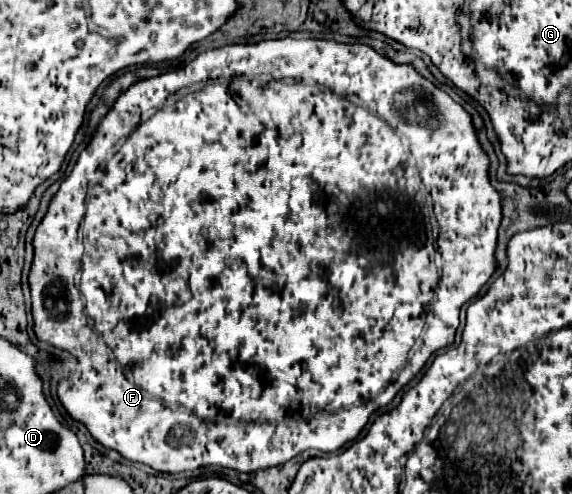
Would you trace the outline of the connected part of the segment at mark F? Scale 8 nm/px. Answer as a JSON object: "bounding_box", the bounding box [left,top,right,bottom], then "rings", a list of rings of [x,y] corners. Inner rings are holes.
{"bounding_box":[28,38,502,474],"rings":[[[276,38],[276,40],[260,40],[260,42],[254,42],[254,44],[232,44],[232,46],[222,46],[222,48],[214,48],[214,50],[208,50],[208,52],[202,52],[202,54],[198,54],[198,56],[196,56],[196,58],[194,58],[194,60],[192,60],[192,62],[190,62],[190,64],[188,64],[188,66],[186,66],[186,68],[182,68],[182,70],[172,70],[172,72],[166,72],[166,74],[160,74],[160,76],[154,76],[154,78],[142,78],[142,80],[138,80],[138,82],[134,82],[134,84],[132,84],[132,86],[130,86],[130,88],[128,88],[128,90],[124,90],[124,92],[122,92],[122,94],[120,94],[120,96],[118,96],[118,98],[116,98],[116,102],[114,102],[114,104],[112,104],[112,108],[110,108],[110,112],[108,112],[108,114],[106,114],[106,116],[104,116],[104,118],[102,118],[102,122],[100,122],[100,126],[98,126],[98,130],[96,130],[96,134],[94,134],[94,136],[92,136],[92,140],[90,140],[90,142],[88,142],[88,146],[87,146],[87,147],[86,147],[86,148],[85,148],[85,149],[84,149],[84,150],[83,150],[83,151],[82,151],[82,152],[81,152],[81,154],[80,154],[80,155],[79,155],[79,156],[80,156],[80,157],[78,157],[78,159],[77,159],[77,161],[76,161],[76,164],[75,164],[75,165],[74,165],[74,167],[73,167],[73,169],[72,169],[72,171],[71,171],[71,172],[70,172],[70,174],[69,174],[69,175],[68,175],[68,176],[67,176],[67,177],[66,177],[66,178],[64,178],[64,180],[62,180],[62,184],[60,184],[60,188],[58,188],[58,192],[56,192],[56,194],[54,194],[54,196],[52,196],[52,200],[50,200],[50,204],[48,204],[48,212],[46,212],[46,214],[44,214],[44,218],[42,218],[42,220],[40,220],[40,224],[38,224],[38,228],[36,228],[36,234],[34,234],[34,240],[32,240],[32,246],[34,246],[34,260],[32,260],[32,268],[30,268],[30,274],[28,274],[28,282],[30,282],[30,296],[32,296],[32,318],[34,318],[34,334],[36,334],[36,338],[38,338],[38,340],[40,340],[40,342],[46,342],[46,344],[50,344],[50,346],[56,346],[56,348],[60,348],[60,350],[66,350],[66,352],[70,352],[70,354],[72,354],[72,356],[74,356],[74,358],[76,358],[76,368],[72,368],[72,370],[70,370],[70,374],[68,374],[68,376],[66,376],[66,378],[62,378],[62,380],[60,380],[60,382],[58,382],[58,398],[60,398],[60,402],[62,402],[62,404],[64,404],[64,408],[66,408],[66,410],[68,410],[68,414],[70,414],[70,416],[72,416],[72,418],[74,418],[74,420],[78,420],[78,422],[82,422],[82,424],[84,424],[84,426],[86,426],[86,428],[88,428],[88,432],[90,432],[90,434],[92,434],[92,438],[96,438],[96,442],[100,442],[100,444],[102,444],[102,446],[106,446],[106,448],[112,448],[112,450],[116,450],[116,452],[118,452],[118,454],[120,454],[120,456],[124,456],[124,458],[126,458],[126,460],[132,460],[132,462],[140,462],[140,464],[146,464],[146,466],[150,466],[150,468],[154,468],[154,470],[156,470],[156,472],[166,472],[166,474],[180,474],[180,472],[192,472],[192,470],[196,470],[196,468],[202,468],[202,466],[224,466],[224,468],[232,468],[232,470],[238,470],[238,472],[256,472],[256,470],[262,470],[262,468],[270,468],[270,466],[278,466],[278,464],[284,464],[284,462],[288,462],[288,460],[290,460],[290,458],[294,458],[294,456],[298,456],[298,454],[300,454],[300,452],[304,452],[304,450],[308,450],[308,448],[314,448],[314,450],[320,450],[320,452],[334,452],[334,450],[338,450],[338,448],[340,448],[340,446],[342,446],[342,444],[346,444],[346,442],[350,442],[350,440],[354,440],[354,438],[356,438],[356,436],[358,436],[358,434],[360,434],[360,430],[362,430],[362,428],[364,428],[364,426],[366,426],[366,422],[368,422],[368,418],[370,418],[370,416],[372,416],[372,414],[374,414],[374,412],[376,412],[376,410],[380,410],[380,408],[384,408],[384,406],[388,406],[388,404],[390,404],[390,402],[392,402],[392,400],[394,400],[394,396],[396,396],[396,394],[398,394],[398,392],[400,392],[400,390],[402,390],[402,388],[404,388],[404,386],[406,386],[406,384],[408,384],[408,382],[410,382],[410,380],[412,380],[412,378],[414,378],[414,376],[416,376],[416,374],[418,374],[418,372],[420,372],[420,370],[422,370],[422,366],[424,366],[424,364],[426,364],[426,360],[428,360],[428,358],[430,358],[430,356],[432,356],[432,352],[436,352],[436,350],[440,350],[440,348],[446,348],[446,346],[450,346],[450,344],[452,344],[452,342],[454,342],[454,334],[456,334],[456,328],[458,328],[458,324],[460,324],[460,320],[458,320],[458,316],[460,316],[460,308],[462,308],[462,304],[464,304],[464,302],[468,302],[468,300],[470,300],[470,298],[474,298],[474,296],[476,296],[476,294],[478,294],[478,292],[480,292],[480,288],[482,288],[482,286],[484,286],[484,284],[486,284],[486,282],[488,282],[488,280],[490,280],[490,276],[492,276],[492,274],[494,274],[494,270],[496,270],[496,268],[498,268],[498,260],[496,260],[496,238],[498,238],[498,228],[500,228],[500,222],[502,222],[502,194],[500,194],[500,192],[498,192],[498,190],[496,190],[496,188],[494,188],[494,186],[492,186],[492,184],[490,184],[490,174],[488,174],[488,172],[490,172],[490,160],[488,160],[488,154],[486,154],[486,152],[484,152],[484,150],[482,150],[482,146],[480,146],[480,142],[478,142],[478,136],[476,136],[476,128],[474,128],[474,124],[472,124],[472,116],[470,116],[470,114],[468,114],[468,112],[466,112],[466,110],[464,110],[464,108],[462,108],[462,106],[460,106],[460,104],[458,104],[458,102],[454,102],[454,100],[452,100],[452,98],[450,98],[450,96],[448,96],[448,94],[446,94],[446,92],[444,92],[444,90],[440,90],[440,88],[438,88],[438,86],[434,86],[434,84],[432,84],[432,82],[430,82],[430,80],[426,80],[426,78],[424,78],[424,76],[420,76],[420,74],[418,74],[418,72],[416,72],[416,68],[414,68],[414,66],[412,66],[412,64],[394,64],[394,62],[392,62],[392,60],[390,60],[390,58],[388,58],[388,56],[382,56],[382,54],[378,54],[378,52],[376,52],[376,50],[374,50],[374,48],[370,48],[370,46],[366,46],[366,44],[342,44],[342,42],[336,42],[336,40],[312,40],[312,38],[304,38],[304,40],[298,40],[298,38]],[[82,214],[84,214],[84,226],[82,226],[82,230],[84,230],[84,248],[82,248],[82,242],[80,242],[80,222],[82,222]],[[80,258],[82,258],[82,276],[86,276],[86,278],[80,278],[80,288],[78,288],[78,274],[80,274]]]}

